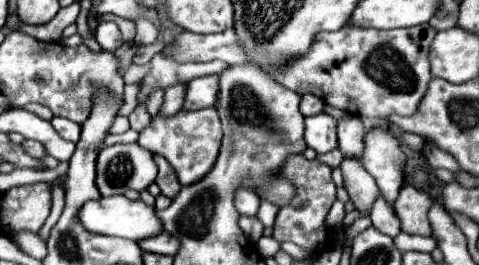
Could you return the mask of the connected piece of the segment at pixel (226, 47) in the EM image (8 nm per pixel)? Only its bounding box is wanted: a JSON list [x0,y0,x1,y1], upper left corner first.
[162,29,252,65]

